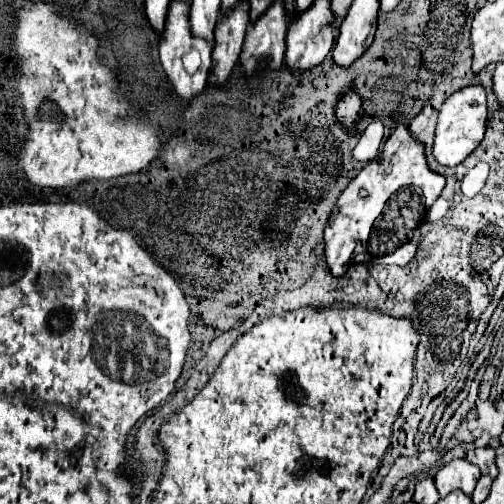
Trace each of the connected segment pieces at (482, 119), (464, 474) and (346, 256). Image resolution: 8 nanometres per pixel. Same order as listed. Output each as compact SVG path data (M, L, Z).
M468 85L456 91L452 97L444 101L438 115L438 127L434 137L434 157L440 165L454 167L462 163L482 141L488 123L488 109L486 109L486 91L482 85Z
M452 459L446 463L434 477L436 489L440 497L446 497L454 489L462 489L464 493L472 495L476 481L480 479L478 465L466 461L466 459Z
M398 125L384 143L380 157L368 161L366 167L350 181L350 185L340 195L324 231L326 261L332 275L340 277L352 263L366 261L366 241L370 239L370 229L394 191L406 185L418 185L418 189L422 189L422 199L428 199L426 205L434 205L446 185L446 177L430 169L424 153L424 143L412 137L408 125Z

